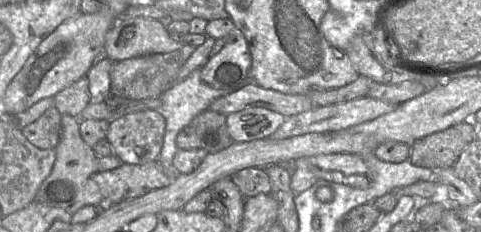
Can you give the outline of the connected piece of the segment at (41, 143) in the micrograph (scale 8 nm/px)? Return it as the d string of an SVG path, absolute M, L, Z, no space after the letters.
M56 107L46 110L40 118L21 129L23 136L39 149L55 149L61 137L61 113Z

